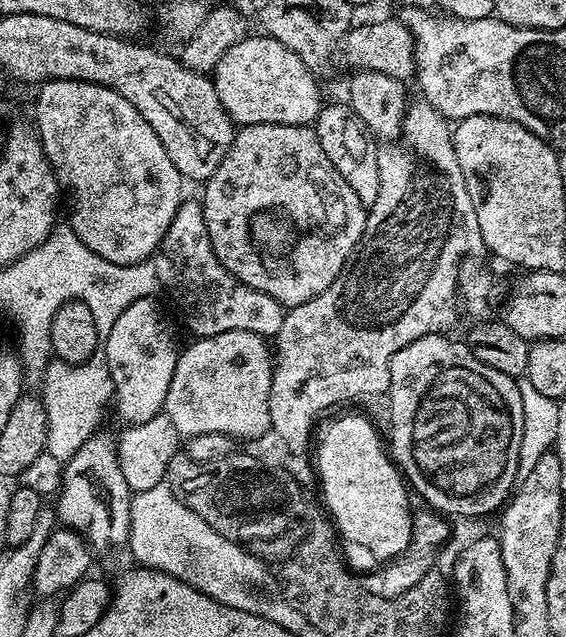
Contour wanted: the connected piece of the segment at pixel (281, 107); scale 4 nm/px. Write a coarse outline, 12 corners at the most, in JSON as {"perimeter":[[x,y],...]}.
{"perimeter":[[264,33],[211,73],[237,125],[316,124],[318,76]]}

